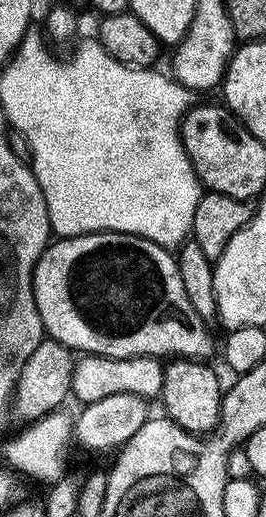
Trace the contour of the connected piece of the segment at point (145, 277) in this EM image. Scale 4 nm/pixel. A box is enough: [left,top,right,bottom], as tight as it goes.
[32,232,218,361]

